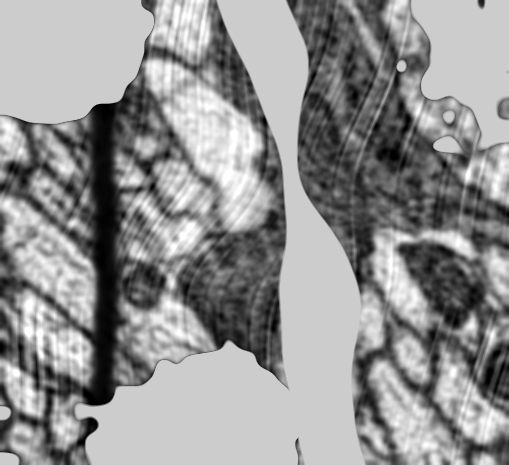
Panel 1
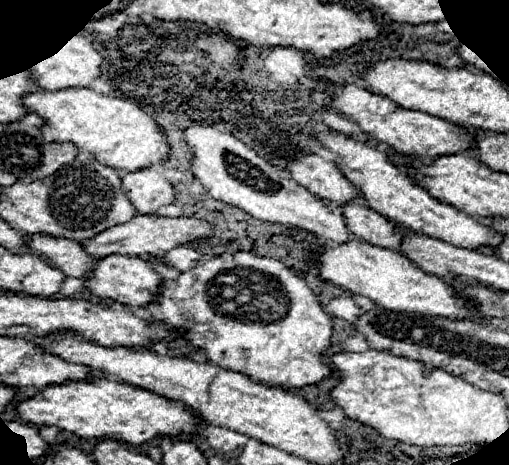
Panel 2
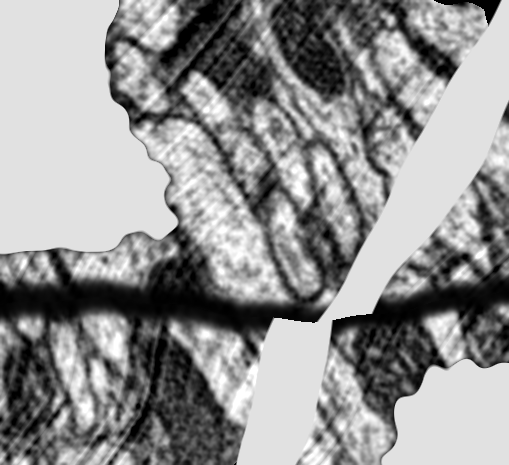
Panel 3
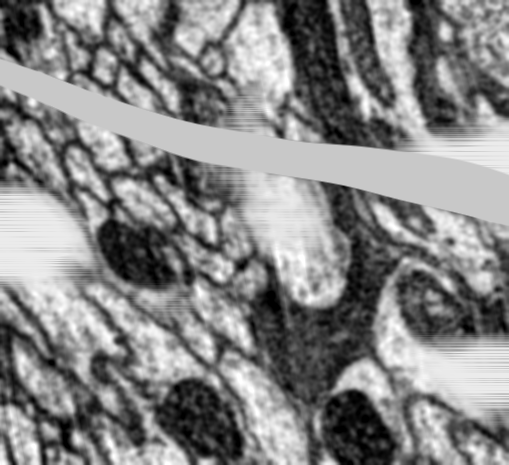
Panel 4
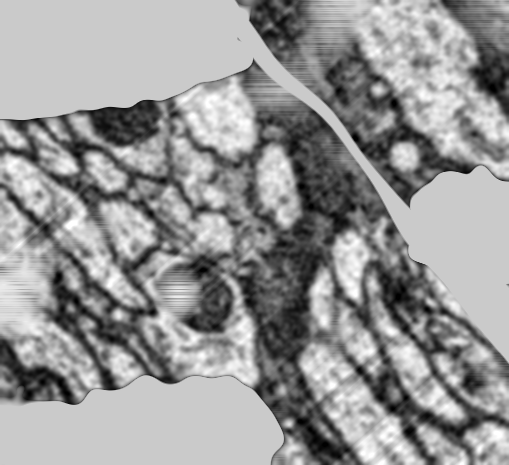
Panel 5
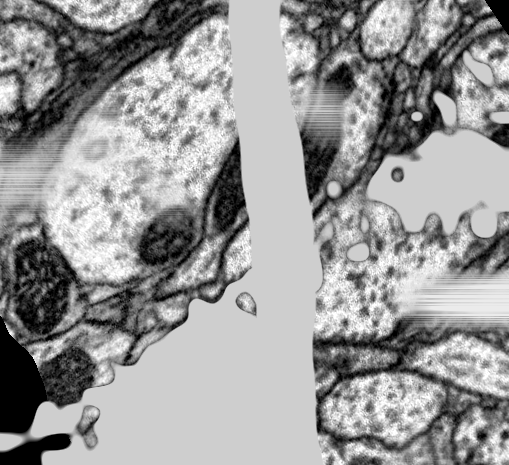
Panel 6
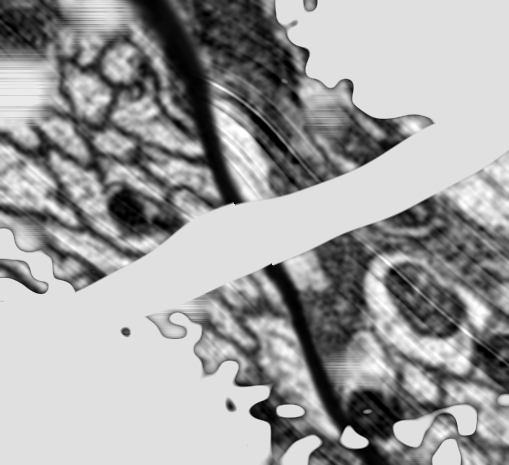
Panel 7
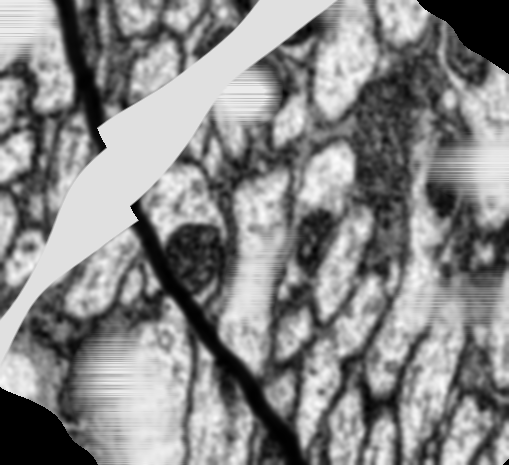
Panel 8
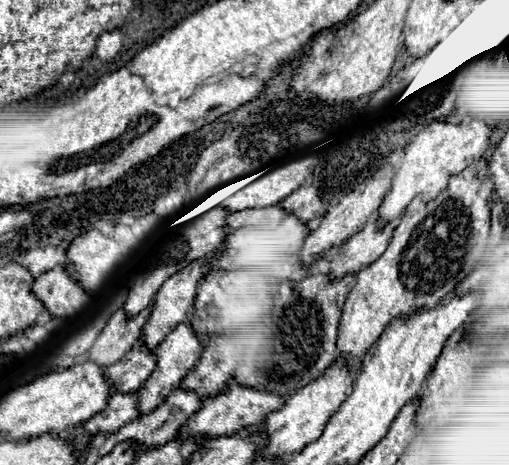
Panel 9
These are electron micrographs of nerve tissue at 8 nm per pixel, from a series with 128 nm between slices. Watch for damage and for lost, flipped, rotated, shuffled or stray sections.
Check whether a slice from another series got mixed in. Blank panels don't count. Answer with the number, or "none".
6

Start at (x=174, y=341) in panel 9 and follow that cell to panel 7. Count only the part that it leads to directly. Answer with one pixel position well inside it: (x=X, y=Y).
(x=92, y=100)

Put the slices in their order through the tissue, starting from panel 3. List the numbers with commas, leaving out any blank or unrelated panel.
3, 8, 2, 5, 1, 7, 4, 9

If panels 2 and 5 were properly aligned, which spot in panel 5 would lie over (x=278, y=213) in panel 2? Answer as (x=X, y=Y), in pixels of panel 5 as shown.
(x=276, y=238)

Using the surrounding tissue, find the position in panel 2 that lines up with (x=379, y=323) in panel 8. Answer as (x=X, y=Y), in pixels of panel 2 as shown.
(x=336, y=127)

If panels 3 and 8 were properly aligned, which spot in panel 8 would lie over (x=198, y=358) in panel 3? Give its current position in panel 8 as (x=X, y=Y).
(x=142, y=339)

